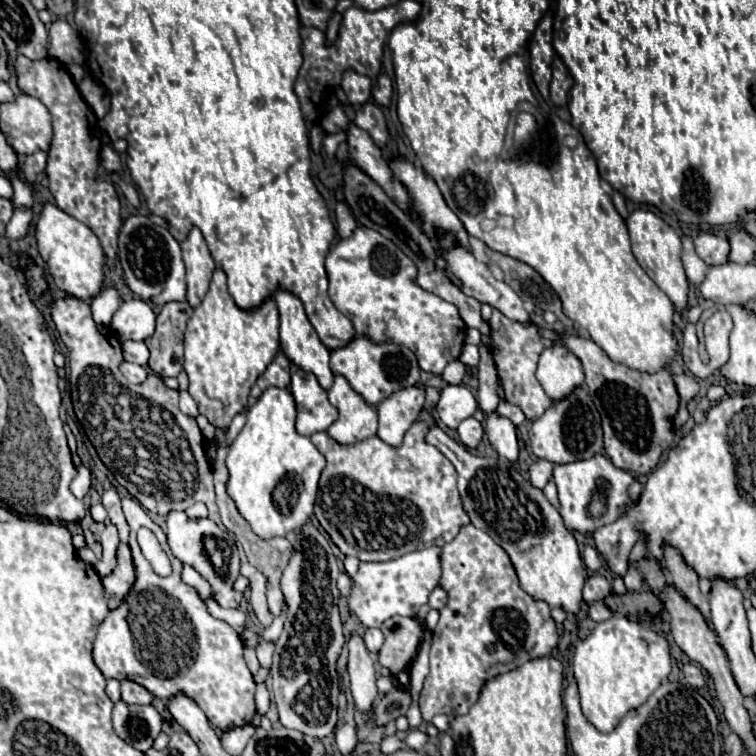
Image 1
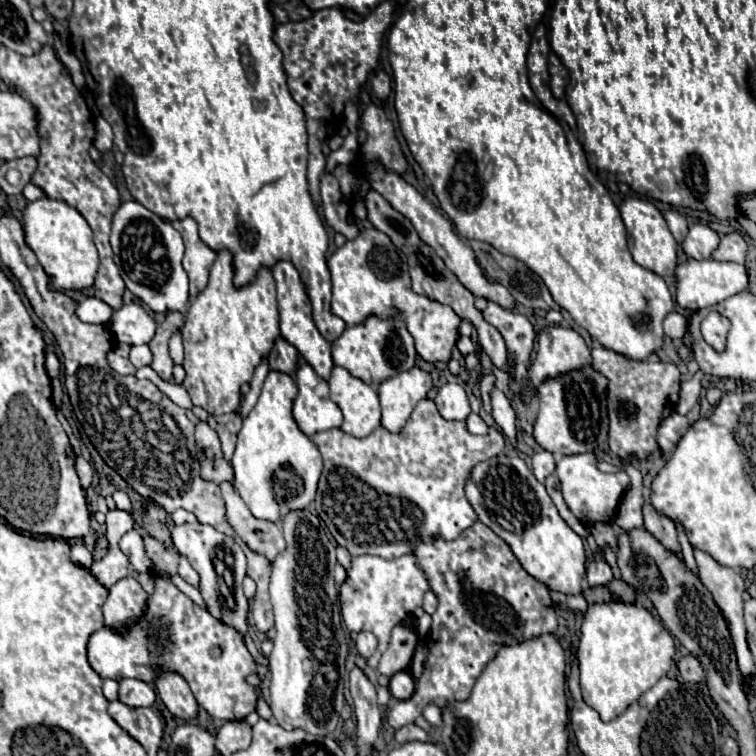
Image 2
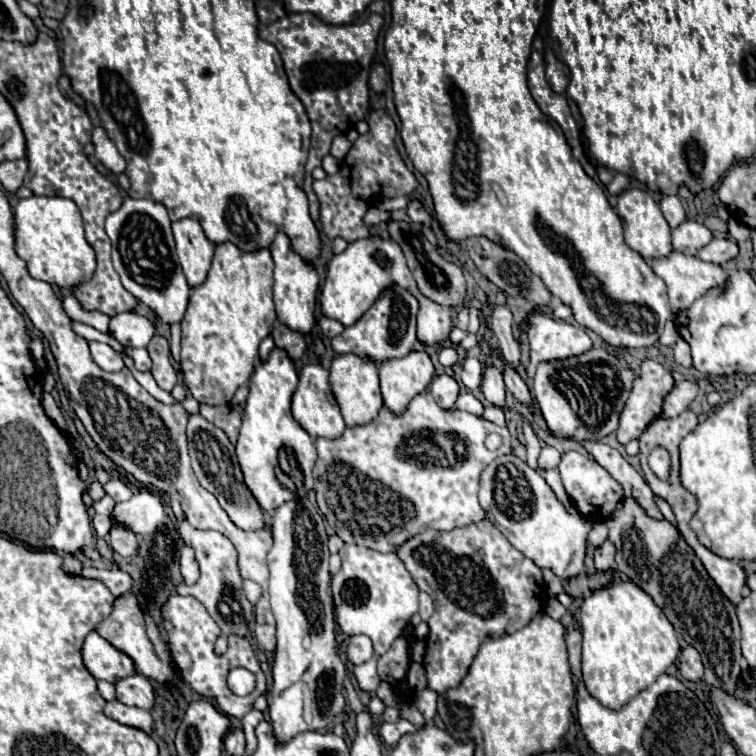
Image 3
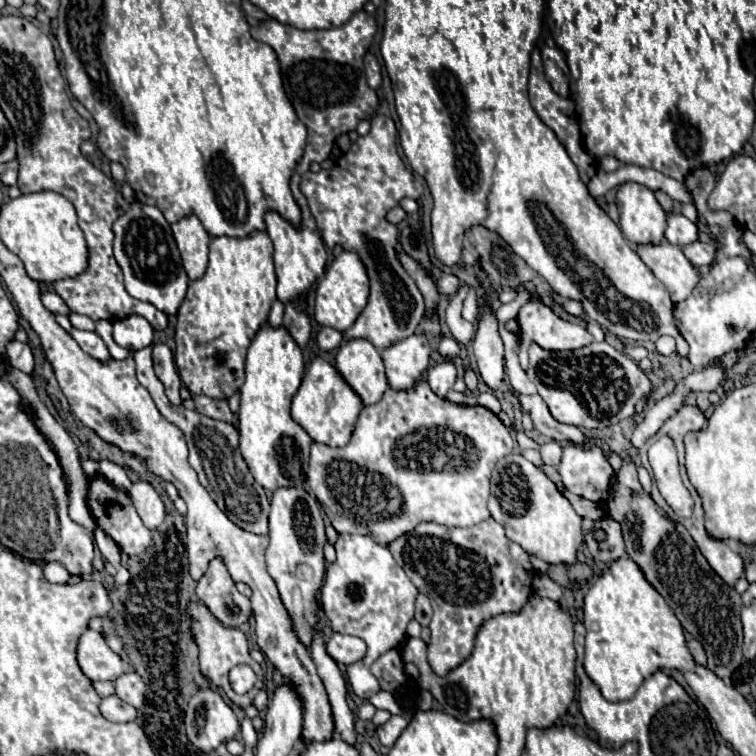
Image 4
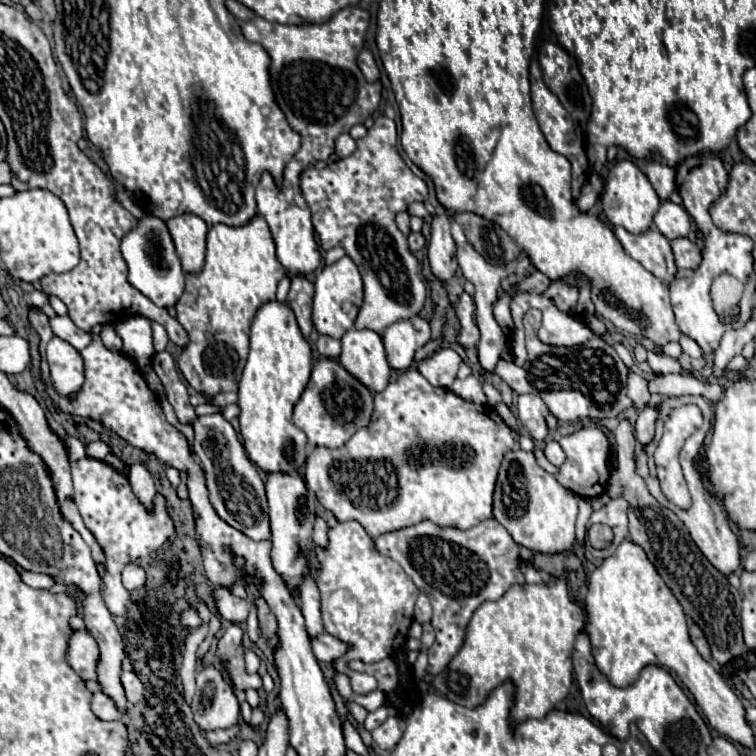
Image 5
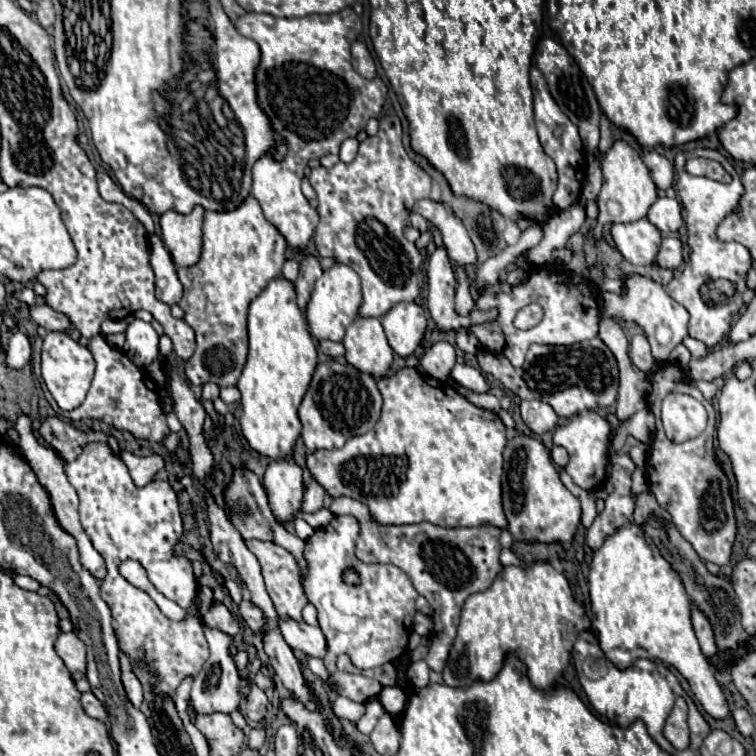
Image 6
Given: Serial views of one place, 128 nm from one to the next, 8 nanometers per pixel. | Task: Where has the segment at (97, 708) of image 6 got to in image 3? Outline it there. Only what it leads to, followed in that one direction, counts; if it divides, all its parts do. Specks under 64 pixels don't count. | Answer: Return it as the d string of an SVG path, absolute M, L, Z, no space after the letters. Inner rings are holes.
M110 700L110 702L106 702L106 706L104 706L104 714L106 714L108 718L120 722L120 724L140 728L140 730L144 730L146 734L150 734L150 730L152 730L152 716L150 716L148 710L132 708L132 706L120 704L118 700Z

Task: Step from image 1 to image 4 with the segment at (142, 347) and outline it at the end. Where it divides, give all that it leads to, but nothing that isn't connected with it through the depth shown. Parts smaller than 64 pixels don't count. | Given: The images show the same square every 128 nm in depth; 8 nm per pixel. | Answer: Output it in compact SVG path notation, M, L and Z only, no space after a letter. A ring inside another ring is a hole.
M144 348L144 350L138 350L134 354L138 382L150 392L150 396L152 396L154 404L158 406L160 414L184 432L188 448L190 448L190 466L196 470L196 474L200 478L200 484L210 492L210 496L214 498L218 508L236 526L240 526L242 530L252 532L252 534L268 534L270 502L268 502L266 490L260 484L256 484L254 476L248 472L248 466L246 466L244 458L240 456L236 426L228 424L228 422L222 422L222 420L212 420L212 418L202 416L194 410L186 410L184 406L182 408L172 406L170 400L164 394L164 386L160 384L160 380L154 374L150 352L152 352L150 348Z

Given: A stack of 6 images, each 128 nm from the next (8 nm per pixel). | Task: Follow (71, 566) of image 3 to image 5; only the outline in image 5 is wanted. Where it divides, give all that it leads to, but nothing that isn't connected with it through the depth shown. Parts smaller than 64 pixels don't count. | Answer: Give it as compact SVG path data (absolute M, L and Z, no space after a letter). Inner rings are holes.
M20 570L20 576L24 580L24 584L32 586L32 588L50 588L54 584L54 580L46 574L36 574L36 572L26 572L26 570Z

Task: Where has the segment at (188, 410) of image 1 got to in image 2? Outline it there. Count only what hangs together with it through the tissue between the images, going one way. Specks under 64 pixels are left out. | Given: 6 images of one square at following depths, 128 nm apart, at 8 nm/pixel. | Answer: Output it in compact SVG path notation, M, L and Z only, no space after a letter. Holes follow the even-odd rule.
M146 366L146 368L140 368L140 370L136 372L136 376L138 376L138 378L140 378L140 376L150 378L150 380L160 388L160 392L166 394L174 404L178 404L178 406L182 406L182 408L192 408L192 404L190 404L190 396L188 396L188 392L186 392L182 386L160 380L148 366Z

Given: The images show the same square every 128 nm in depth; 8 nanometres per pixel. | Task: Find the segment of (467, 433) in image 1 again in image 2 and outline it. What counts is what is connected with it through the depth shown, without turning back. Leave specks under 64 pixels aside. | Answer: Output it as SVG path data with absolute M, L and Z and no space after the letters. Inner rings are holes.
M470 414L468 418L466 418L466 422L468 422L468 430L472 432L472 434L482 434L482 436L486 436L488 434L488 426L486 426L486 422L478 416L478 414Z

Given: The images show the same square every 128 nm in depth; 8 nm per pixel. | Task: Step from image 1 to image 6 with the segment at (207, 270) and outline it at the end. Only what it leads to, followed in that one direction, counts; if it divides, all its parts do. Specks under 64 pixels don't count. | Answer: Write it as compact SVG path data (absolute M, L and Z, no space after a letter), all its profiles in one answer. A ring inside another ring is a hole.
M196 206L190 214L178 214L168 210L160 216L160 236L178 266L192 266L200 260L202 216L202 206Z

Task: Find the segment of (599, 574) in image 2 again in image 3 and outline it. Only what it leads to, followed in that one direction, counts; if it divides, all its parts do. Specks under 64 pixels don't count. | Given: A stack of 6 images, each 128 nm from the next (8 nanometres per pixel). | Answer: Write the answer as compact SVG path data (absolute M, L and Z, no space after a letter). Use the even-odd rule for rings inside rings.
M606 540L602 546L594 550L594 566L596 570L612 570L614 568L614 558L616 558L616 546Z

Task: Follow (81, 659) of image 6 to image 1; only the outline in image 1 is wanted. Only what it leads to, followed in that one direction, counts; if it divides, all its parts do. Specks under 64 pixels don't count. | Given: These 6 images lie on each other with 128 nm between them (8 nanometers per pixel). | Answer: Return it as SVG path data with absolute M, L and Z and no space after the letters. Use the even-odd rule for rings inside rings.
M122 498L122 510L130 526L136 584L126 596L124 604L112 610L100 624L92 652L94 664L104 674L104 678L138 682L162 700L172 698L180 690L186 692L204 710L210 724L222 730L248 724L256 714L254 678L244 662L244 644L240 636L226 622L212 618L196 590L180 580L182 562L172 556L162 528L148 518L142 506L132 498ZM142 526L154 532L170 558L174 572L168 578L158 576L150 562L142 556L142 550L136 548L136 532Z

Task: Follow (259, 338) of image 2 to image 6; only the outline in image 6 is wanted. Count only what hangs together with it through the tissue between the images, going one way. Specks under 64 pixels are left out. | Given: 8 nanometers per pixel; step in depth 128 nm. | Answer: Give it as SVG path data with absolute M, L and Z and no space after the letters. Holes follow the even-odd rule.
M248 196L234 210L206 212L202 232L204 246L198 264L178 268L178 278L184 286L180 308L186 312L184 320L196 332L196 350L184 364L184 372L194 386L214 382L224 388L238 382L246 364L248 306L272 278L282 274L288 244L278 228L264 218L254 196Z

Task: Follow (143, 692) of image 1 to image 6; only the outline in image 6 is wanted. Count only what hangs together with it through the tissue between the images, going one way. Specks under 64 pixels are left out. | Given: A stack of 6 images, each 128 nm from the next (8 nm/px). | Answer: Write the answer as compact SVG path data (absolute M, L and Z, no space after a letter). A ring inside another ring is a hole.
M122 660L122 684L124 684L124 690L128 694L128 700L136 708L140 708L140 704L142 704L142 686L140 686L138 678L134 676L132 666L130 666L128 660Z

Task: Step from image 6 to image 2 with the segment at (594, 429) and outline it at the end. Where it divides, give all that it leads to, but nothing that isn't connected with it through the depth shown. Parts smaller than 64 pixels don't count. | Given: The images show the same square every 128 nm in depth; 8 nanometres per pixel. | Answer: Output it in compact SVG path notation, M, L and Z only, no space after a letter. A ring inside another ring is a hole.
M572 454L572 456L560 456L556 462L556 474L562 484L562 496L568 504L568 508L574 512L574 516L590 526L596 522L612 522L616 518L616 508L622 498L622 494L628 488L630 478L620 470L616 474L606 474L596 468L596 456L594 454Z

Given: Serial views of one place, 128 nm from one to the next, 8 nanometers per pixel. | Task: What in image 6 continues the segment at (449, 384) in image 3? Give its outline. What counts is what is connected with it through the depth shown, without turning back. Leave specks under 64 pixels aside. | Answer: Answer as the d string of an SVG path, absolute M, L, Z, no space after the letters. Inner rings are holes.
M436 342L420 360L420 366L436 380L448 380L450 370L456 364L456 352L448 342Z

